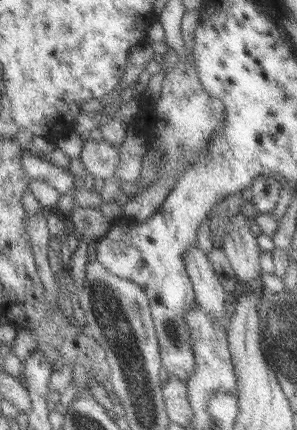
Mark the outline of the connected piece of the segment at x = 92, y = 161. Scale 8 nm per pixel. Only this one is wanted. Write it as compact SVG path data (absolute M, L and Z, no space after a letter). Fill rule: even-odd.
M84 140L78 158L86 175L95 179L111 178L119 163L118 147L101 140Z

